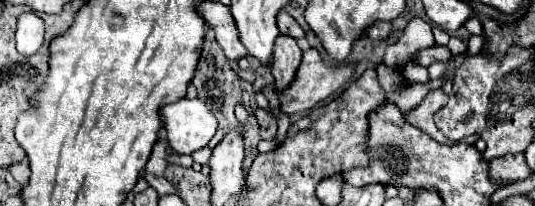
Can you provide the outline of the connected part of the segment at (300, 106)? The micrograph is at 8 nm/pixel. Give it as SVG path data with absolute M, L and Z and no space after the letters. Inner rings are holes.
M306 49L304 57L302 57L302 63L300 63L300 67L298 67L298 71L294 75L294 81L282 91L272 87L278 93L278 99L280 99L278 109L282 113L286 113L286 115L294 115L294 113L300 113L300 111L310 111L320 101L328 99L334 91L338 91L342 85L346 85L352 73L354 73L354 65L342 65L342 67L340 65L338 67L324 65L316 49Z

